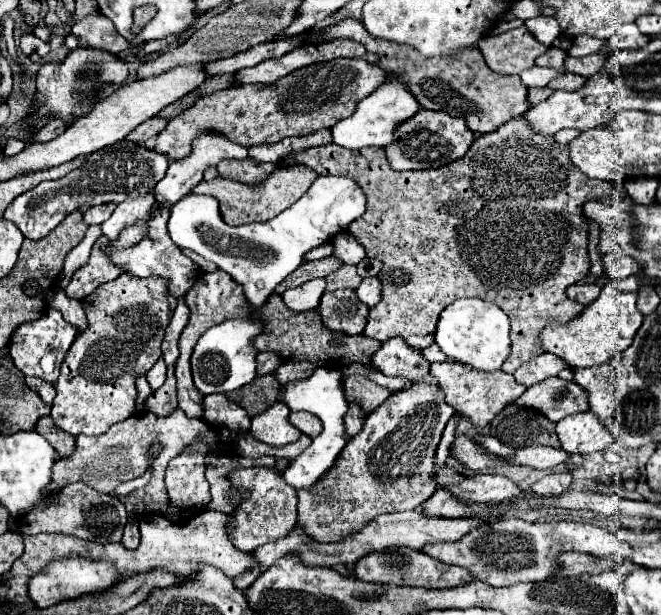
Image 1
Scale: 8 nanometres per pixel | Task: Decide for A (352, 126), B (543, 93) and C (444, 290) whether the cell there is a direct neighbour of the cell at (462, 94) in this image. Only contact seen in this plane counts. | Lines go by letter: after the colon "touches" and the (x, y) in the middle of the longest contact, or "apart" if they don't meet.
A: touches (407, 87)
B: touches (528, 97)
C: touches (501, 125)

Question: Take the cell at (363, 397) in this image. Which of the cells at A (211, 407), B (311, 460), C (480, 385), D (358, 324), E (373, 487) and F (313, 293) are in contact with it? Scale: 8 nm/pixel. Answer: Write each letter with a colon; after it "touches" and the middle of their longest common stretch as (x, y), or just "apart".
A: apart
B: touches (344, 391)
C: apart
D: apart
E: touches (379, 405)
F: apart

